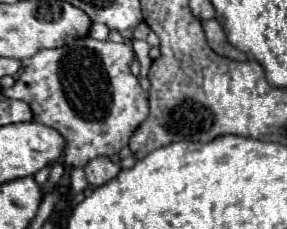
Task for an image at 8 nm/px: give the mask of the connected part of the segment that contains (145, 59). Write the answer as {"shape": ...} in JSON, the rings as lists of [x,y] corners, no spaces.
{"shape":[[[134,40],[132,46],[134,46],[134,52],[136,52],[136,58],[138,58],[140,64],[142,64],[142,76],[146,76],[146,74],[148,74],[148,68],[150,68],[150,62],[152,62],[150,56],[148,56],[150,46],[148,46],[146,40]]]}

